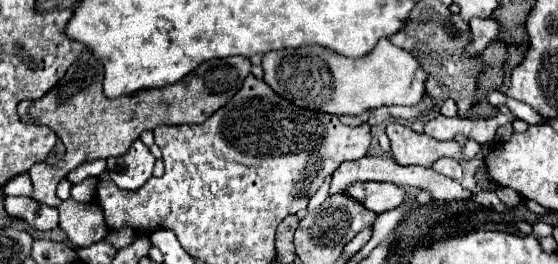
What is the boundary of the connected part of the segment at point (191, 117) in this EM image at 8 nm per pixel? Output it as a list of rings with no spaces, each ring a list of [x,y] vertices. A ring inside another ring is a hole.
[[[84,50],[76,58],[72,68],[68,68],[68,74],[44,98],[34,102],[24,100],[18,104],[18,116],[22,122],[30,122],[32,118],[32,122],[52,128],[66,146],[66,154],[58,164],[34,164],[30,168],[30,176],[34,182],[32,200],[60,210],[60,226],[72,238],[74,246],[84,248],[102,240],[108,230],[100,206],[94,201],[91,205],[78,204],[75,200],[60,202],[60,198],[56,196],[58,182],[70,170],[84,162],[122,156],[144,130],[154,130],[158,124],[202,124],[240,90],[240,80],[246,80],[250,68],[252,64],[244,56],[218,58],[200,64],[196,70],[192,70],[192,74],[184,76],[172,86],[162,86],[158,90],[140,90],[136,94],[120,98],[106,98],[102,92],[104,68],[90,50]]]

